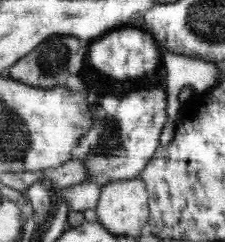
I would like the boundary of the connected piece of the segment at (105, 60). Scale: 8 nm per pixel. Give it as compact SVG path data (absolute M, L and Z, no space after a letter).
M126 25L109 31L95 40L95 44L89 44L89 62L95 70L103 72L103 76L123 79L143 78L143 74L155 71L162 61L161 48L157 45L152 35L141 32L141 27Z

